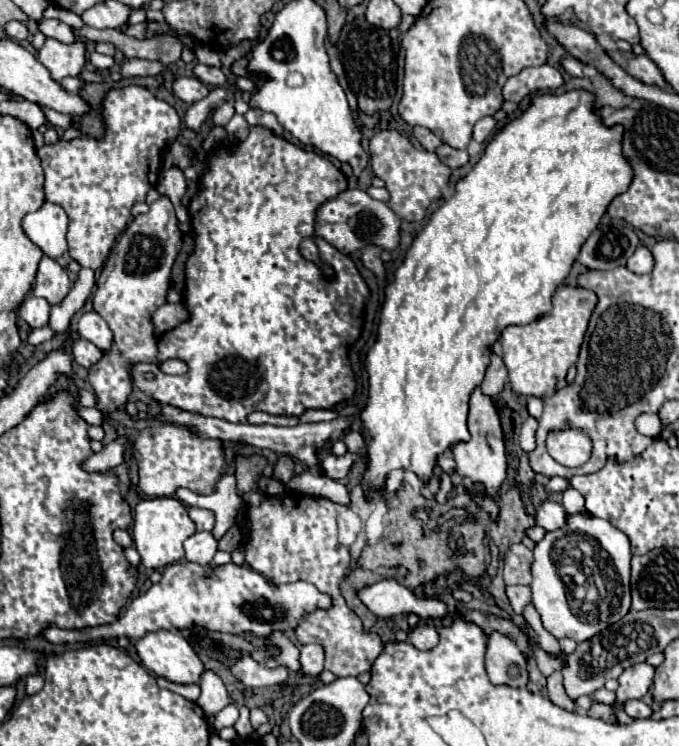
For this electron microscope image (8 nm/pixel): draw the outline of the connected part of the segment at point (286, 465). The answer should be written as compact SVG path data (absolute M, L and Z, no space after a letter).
M280 456L278 458L278 462L276 462L276 466L274 466L274 476L280 480L280 482L290 482L290 478L294 476L294 462L292 462L292 458L288 458L288 456Z

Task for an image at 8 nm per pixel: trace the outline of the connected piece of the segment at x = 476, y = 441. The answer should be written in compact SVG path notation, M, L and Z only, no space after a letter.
M474 388L470 396L470 414L468 414L468 430L470 430L470 440L468 442L456 442L452 446L454 460L456 460L456 470L460 476L468 476L474 482L484 482L488 496L486 498L476 498L476 502L496 518L498 514L498 504L496 504L496 494L500 490L500 484L506 478L506 448L504 448L504 438L502 438L502 428L500 428L500 418L498 412L488 396L482 394L480 388Z

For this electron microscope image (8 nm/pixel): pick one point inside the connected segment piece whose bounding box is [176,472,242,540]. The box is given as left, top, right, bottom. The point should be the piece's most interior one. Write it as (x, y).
(223, 501)

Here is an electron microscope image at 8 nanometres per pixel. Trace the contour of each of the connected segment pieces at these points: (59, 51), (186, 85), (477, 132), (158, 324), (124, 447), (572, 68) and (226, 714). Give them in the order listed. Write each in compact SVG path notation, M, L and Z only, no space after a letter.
M46 38L44 46L40 48L38 60L50 70L52 78L56 80L78 76L86 64L86 44L82 40L64 44L54 38Z
M176 78L172 84L174 96L178 96L182 102L198 102L208 94L208 88L198 78Z
M482 118L482 120L478 120L476 122L476 126L474 126L474 140L476 142L486 142L488 140L488 136L492 134L492 130L494 130L494 126L496 126L496 120L494 118Z
M164 304L160 306L154 314L152 314L152 326L154 326L154 336L160 336L172 328L176 328L180 322L184 322L188 318L188 312L184 310L184 306L178 304Z
M120 436L120 438L116 438L114 442L110 442L108 446L104 446L102 452L92 454L92 456L86 460L84 468L86 468L88 472L108 472L108 470L112 470L114 466L118 466L118 464L124 462L124 454L130 450L130 446L132 446L132 444L130 444L128 436Z
M570 54L562 56L560 64L564 66L564 70L566 70L570 76L582 76L582 66L584 66L584 64L582 64L580 60L576 60L574 56L570 56Z
M230 704L228 708L224 708L216 714L214 727L216 730L222 730L226 726L234 726L236 720L238 720L238 708L234 704Z

